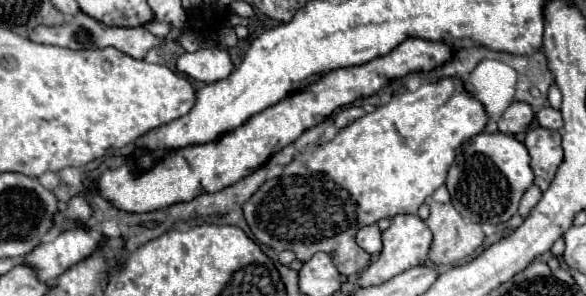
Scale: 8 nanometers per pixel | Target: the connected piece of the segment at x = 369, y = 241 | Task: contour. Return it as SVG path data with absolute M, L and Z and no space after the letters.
M373 223L373 225L365 225L357 231L357 243L359 247L363 247L367 253L379 253L383 249L383 243L381 243L381 231L379 227Z

